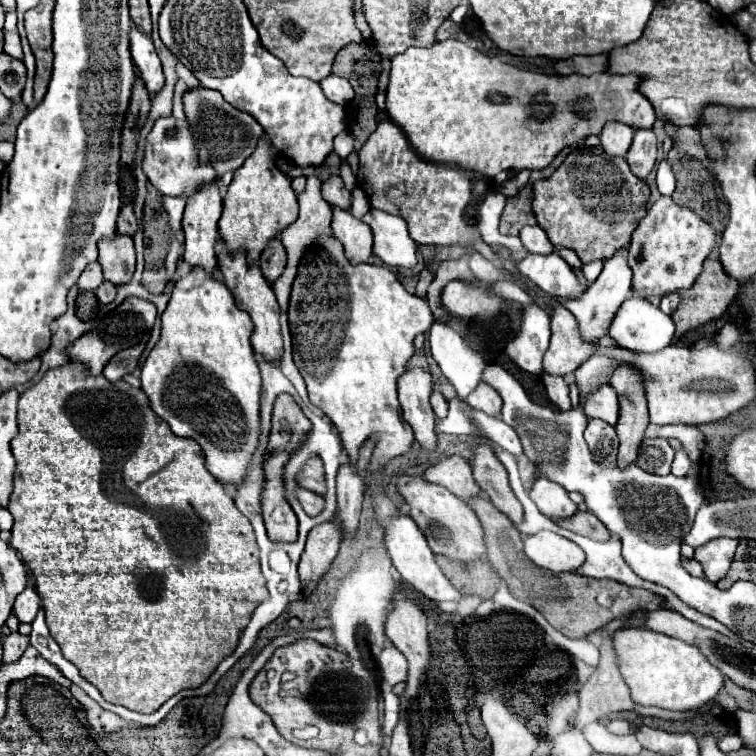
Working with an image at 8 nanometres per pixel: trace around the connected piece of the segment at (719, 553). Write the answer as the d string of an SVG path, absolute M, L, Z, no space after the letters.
M715 538L715 540L695 548L695 560L701 562L701 566L705 570L705 578L709 582L715 584L727 574L737 544L739 542L733 538Z

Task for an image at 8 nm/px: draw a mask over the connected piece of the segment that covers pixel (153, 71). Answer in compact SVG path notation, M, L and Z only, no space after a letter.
M131 26L129 30L129 42L131 42L131 56L133 62L141 74L141 80L145 82L149 94L157 94L163 86L163 72L161 72L161 62L159 56L153 48L151 34L139 30L137 26Z

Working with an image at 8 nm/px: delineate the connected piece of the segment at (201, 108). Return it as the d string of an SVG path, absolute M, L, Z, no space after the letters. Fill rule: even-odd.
M203 86L187 90L183 94L183 108L195 138L199 162L211 164L217 178L229 170L237 170L245 162L245 158L255 150L257 140L263 134L263 128L253 116L233 108L217 90L209 90Z

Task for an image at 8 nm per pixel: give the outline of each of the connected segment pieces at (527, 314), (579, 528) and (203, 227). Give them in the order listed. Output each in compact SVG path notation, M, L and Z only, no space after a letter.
M527 304L521 310L521 324L517 336L507 342L507 356L525 372L539 374L541 358L549 346L549 314L537 304Z
M577 512L571 518L557 520L557 524L575 532L575 534L593 538L593 540L609 540L611 538L609 530L603 526L601 520L597 520L597 516L593 516L593 512Z
M217 178L209 184L203 184L199 190L187 196L187 206L183 212L183 232L185 232L185 260L191 266L203 266L207 272L217 272L215 258L215 240L217 240L217 220L221 216L221 194L217 190Z

